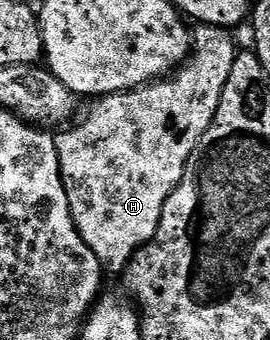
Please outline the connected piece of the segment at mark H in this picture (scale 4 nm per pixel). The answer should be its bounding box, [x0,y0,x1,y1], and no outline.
[56,24,239,271]

